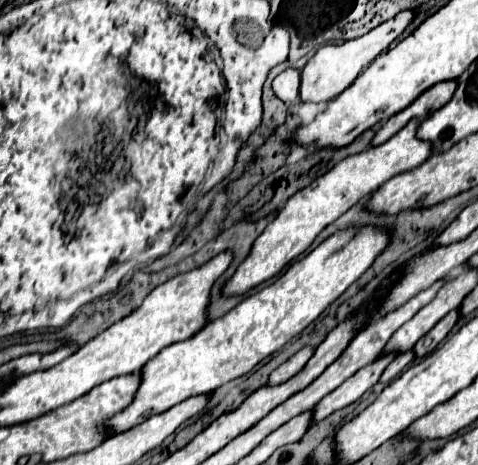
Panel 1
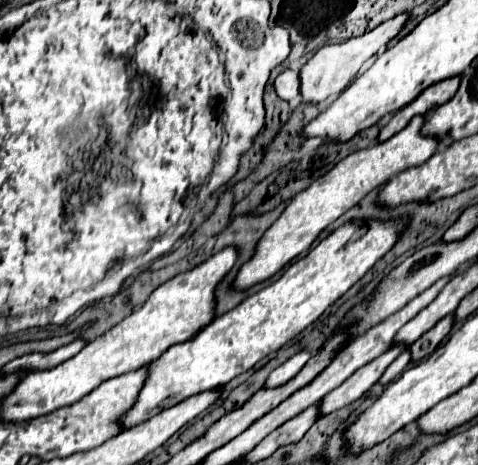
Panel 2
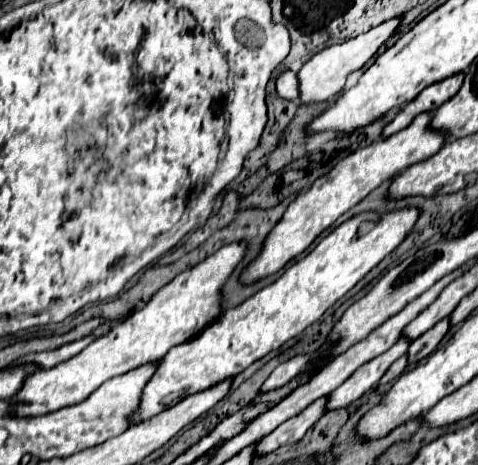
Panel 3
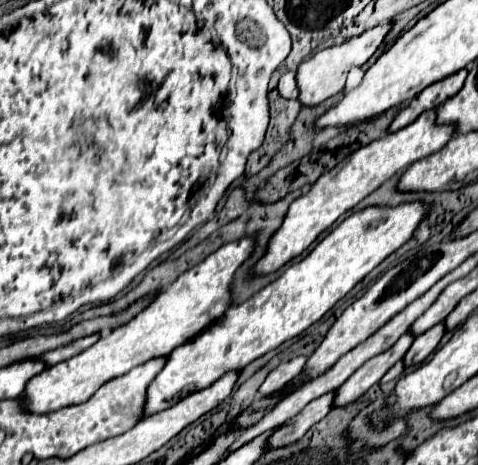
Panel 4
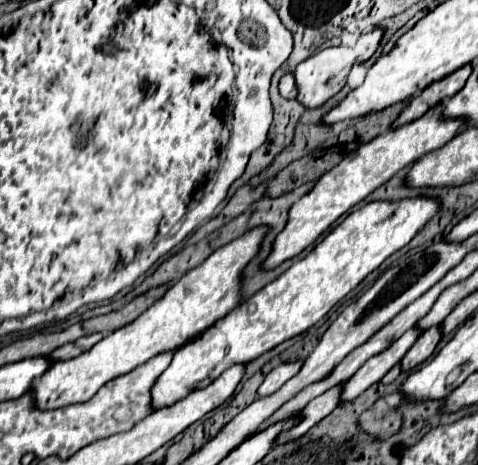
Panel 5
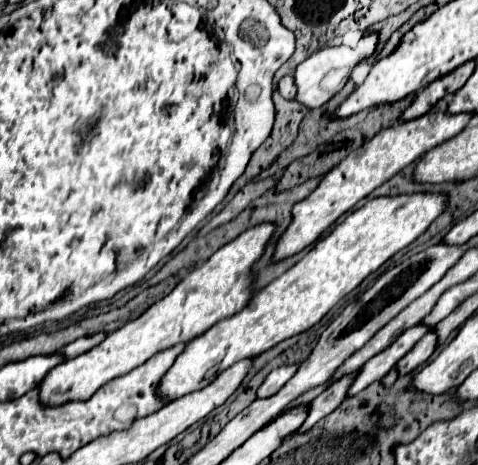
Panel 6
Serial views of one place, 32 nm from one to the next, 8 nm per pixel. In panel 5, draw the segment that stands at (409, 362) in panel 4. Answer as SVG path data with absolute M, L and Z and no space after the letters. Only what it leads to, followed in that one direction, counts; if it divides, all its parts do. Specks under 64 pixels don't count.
M432 326L430 330L426 330L426 332L422 332L422 336L418 336L418 340L416 340L416 344L408 350L408 354L402 358L402 370L404 372L408 372L408 370L412 370L412 368L416 368L416 366L420 366L422 362L426 362L430 356L432 356L432 352L436 350L436 346L438 346L438 342L440 342L440 336L442 334L442 330L440 330L440 326Z

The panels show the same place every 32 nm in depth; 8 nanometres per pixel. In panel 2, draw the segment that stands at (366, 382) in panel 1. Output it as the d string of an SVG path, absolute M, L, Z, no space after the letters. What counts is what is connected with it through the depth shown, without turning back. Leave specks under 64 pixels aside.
M392 346L390 350L386 350L382 356L378 356L376 360L372 360L370 364L362 366L360 370L356 370L344 384L340 384L336 390L332 390L328 396L324 396L324 400L320 402L320 414L318 418L340 410L352 402L356 402L358 398L362 398L364 392L368 392L384 374L384 370L404 352L404 346Z

